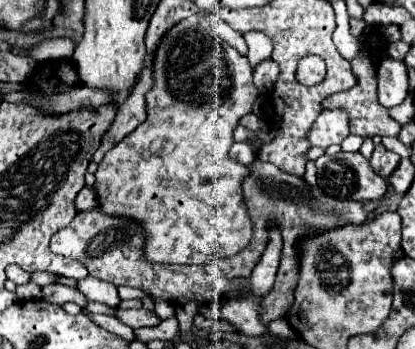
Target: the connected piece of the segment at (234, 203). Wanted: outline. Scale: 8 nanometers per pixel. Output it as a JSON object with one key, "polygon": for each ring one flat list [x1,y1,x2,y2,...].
{"polygon":[[179,21,175,23,159,41,155,55,153,55,153,87,147,91,145,95,147,99,147,119,131,133,127,135,121,143,117,143,107,155,105,159,99,163,99,169,95,173,97,181,93,185,97,199,99,199,99,207,109,213,109,215,119,215,119,217,131,217,137,219,145,225,147,231,147,241,145,241,145,255,149,261,153,263,179,263,179,265,201,265,201,263,211,263,217,259,225,259,231,257,235,253,239,253,253,235,251,229,251,221,247,215,247,209,243,205,243,197,241,197,241,181,249,175,249,169,233,159,229,159,229,147,233,145,233,129,239,123,239,119,247,113,251,113,253,103,259,99,259,91,253,85,253,67,249,65,247,57,239,55,229,43,225,43,223,39,215,37,209,27,205,23,195,23,195,21]]}

